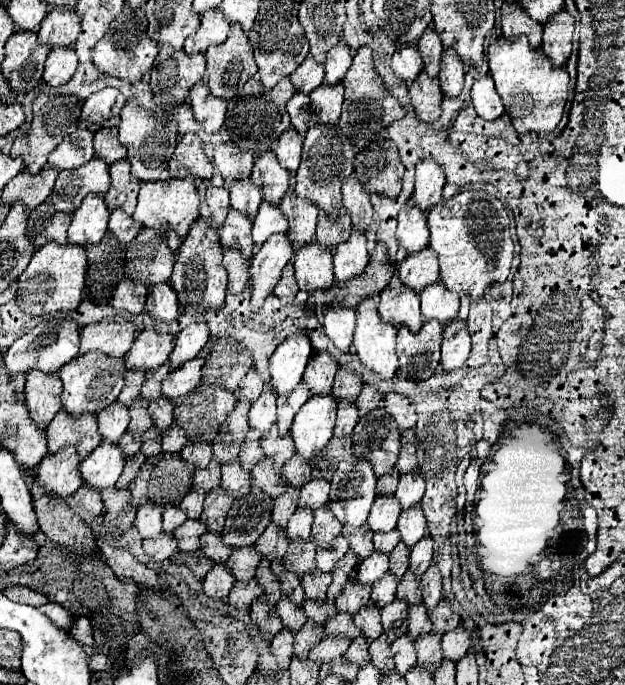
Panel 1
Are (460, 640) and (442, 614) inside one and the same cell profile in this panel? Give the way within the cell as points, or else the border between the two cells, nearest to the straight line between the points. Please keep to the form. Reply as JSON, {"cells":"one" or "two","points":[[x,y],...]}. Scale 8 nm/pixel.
{"cells":"two","points":[[442,635],[447,635],[449,632],[452,632],[452,629],[455,629],[457,628],[457,626],[460,626],[462,624]]}

